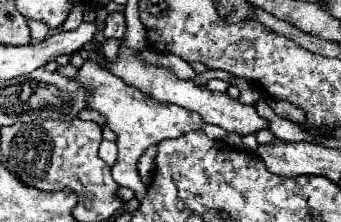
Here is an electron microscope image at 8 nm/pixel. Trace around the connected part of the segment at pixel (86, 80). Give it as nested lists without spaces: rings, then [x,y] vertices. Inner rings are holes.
[[[87,60],[83,64],[83,68],[79,70],[77,78],[75,78],[81,86],[85,86],[89,90],[89,108],[105,114],[105,118],[109,120],[109,128],[119,136],[117,138],[117,148],[119,148],[119,158],[117,164],[113,166],[113,180],[117,180],[119,186],[131,188],[137,196],[137,200],[143,200],[147,186],[141,182],[139,174],[137,174],[137,160],[143,154],[143,150],[147,150],[149,146],[161,142],[161,140],[169,140],[169,138],[179,138],[191,130],[203,128],[203,120],[199,114],[189,112],[181,106],[175,104],[163,104],[157,102],[149,96],[145,96],[143,92],[139,92],[133,86],[127,86],[125,82],[121,82],[121,78],[113,76],[109,70],[105,70],[101,64]]]

